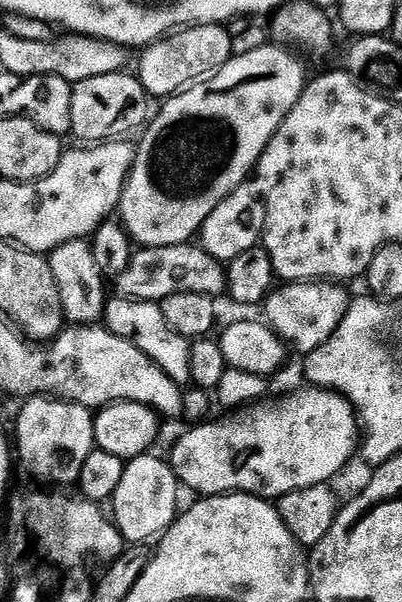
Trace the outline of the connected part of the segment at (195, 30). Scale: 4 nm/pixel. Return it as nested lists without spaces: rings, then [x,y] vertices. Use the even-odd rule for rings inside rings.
[[[196,23],[145,48],[141,52],[142,60],[138,63],[136,74],[147,96],[165,101],[187,87],[207,83],[216,73],[220,73],[220,69],[224,69],[226,62],[233,56],[232,35],[226,31],[229,30],[220,23]]]

